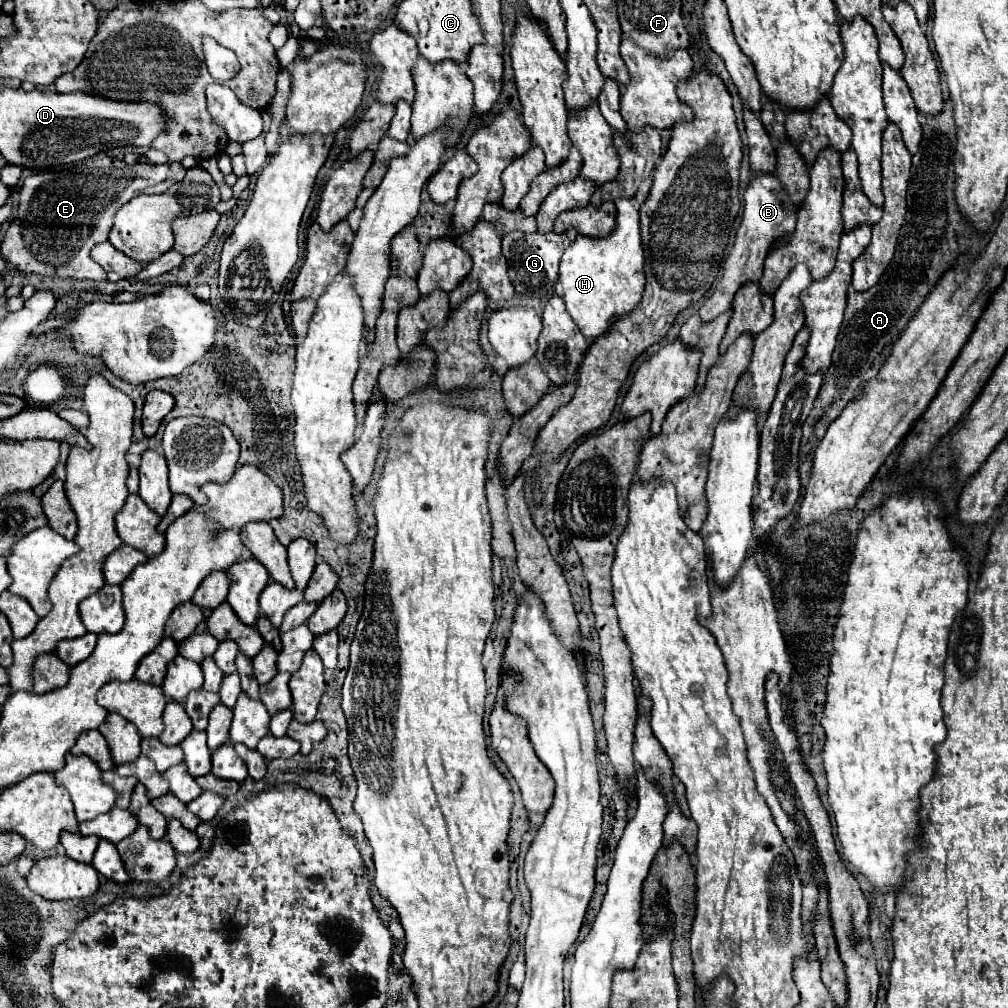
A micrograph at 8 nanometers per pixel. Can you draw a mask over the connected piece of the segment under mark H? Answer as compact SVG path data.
M619 197L615 201L617 207L617 217L615 217L615 229L607 237L587 237L587 235L577 235L577 239L565 249L559 265L559 281L563 285L563 301L567 305L569 315L585 333L587 339L595 339L601 333L609 331L611 323L621 317L621 313L629 313L637 301L641 301L643 295L643 285L645 285L645 251L643 251L643 241L641 241L641 223L639 223L639 209L643 201L637 197Z

